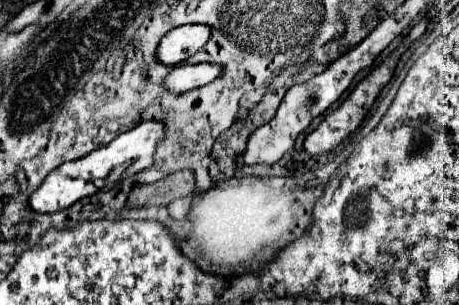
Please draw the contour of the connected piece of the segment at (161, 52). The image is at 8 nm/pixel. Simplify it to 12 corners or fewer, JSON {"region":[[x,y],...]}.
{"region":[[206,25],[166,33],[156,59],[168,67],[192,57],[210,37]]}

